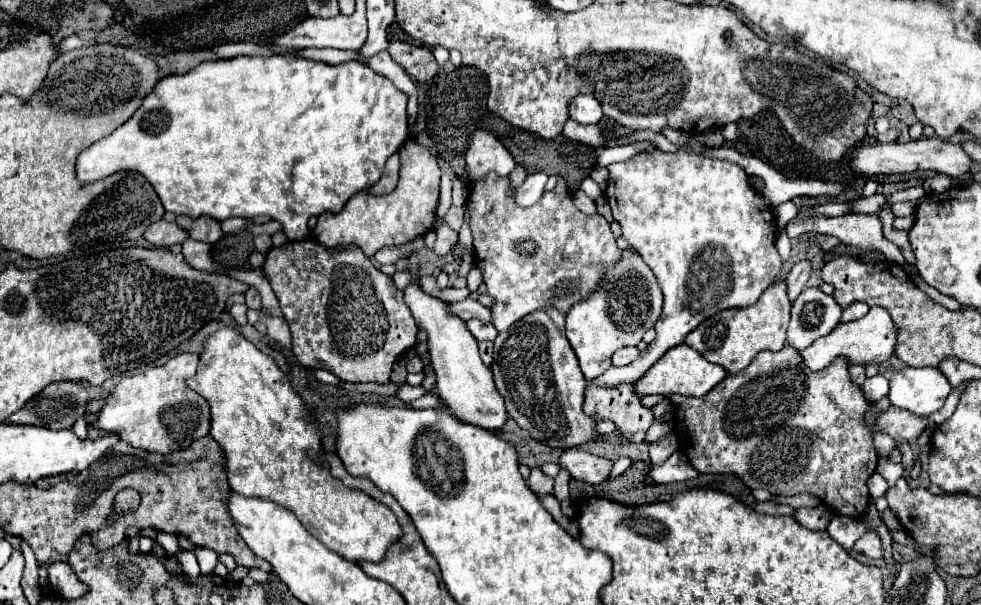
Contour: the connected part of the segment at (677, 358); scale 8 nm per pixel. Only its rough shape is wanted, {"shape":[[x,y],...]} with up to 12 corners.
{"shape":[[688,344],[668,350],[636,384],[640,396],[704,396],[726,370]]}

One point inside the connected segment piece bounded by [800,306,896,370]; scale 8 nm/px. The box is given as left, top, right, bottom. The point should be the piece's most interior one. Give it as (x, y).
(871, 339)

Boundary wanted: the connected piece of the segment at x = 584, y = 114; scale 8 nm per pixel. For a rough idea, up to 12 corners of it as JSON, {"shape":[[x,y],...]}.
{"shape":[[576,96],[568,106],[580,124],[598,124],[602,114],[594,96]]}

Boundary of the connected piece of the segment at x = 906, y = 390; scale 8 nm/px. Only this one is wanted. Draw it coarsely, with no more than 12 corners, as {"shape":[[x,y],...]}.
{"shape":[[904,368],[888,398],[918,416],[940,410],[952,386],[938,368]]}

